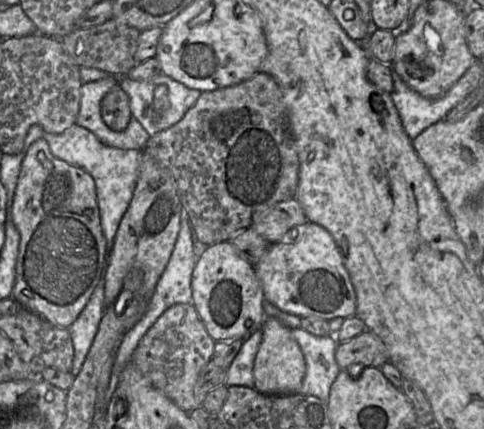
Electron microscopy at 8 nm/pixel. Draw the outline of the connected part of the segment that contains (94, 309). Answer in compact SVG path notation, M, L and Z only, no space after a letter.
M105 260L100 280L89 301L76 320L68 327L74 347L74 358L71 373L75 377L80 372L85 358L97 334L100 320L105 311Z

